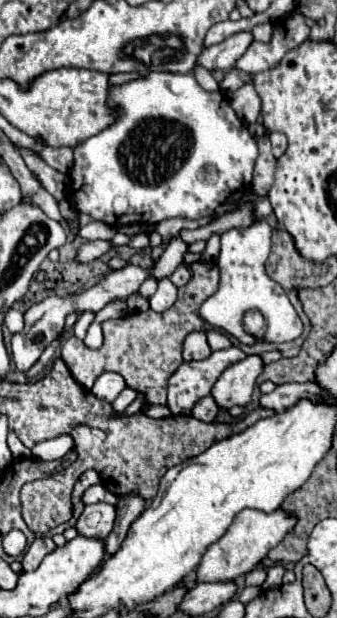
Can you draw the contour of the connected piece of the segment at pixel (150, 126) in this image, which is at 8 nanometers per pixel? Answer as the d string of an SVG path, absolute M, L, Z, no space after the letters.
M150 71L146 77L138 77L134 81L122 83L122 85L110 85L108 87L108 99L106 99L106 107L112 111L114 121L112 125L108 125L106 129L102 129L98 135L84 139L82 143L78 143L76 147L72 147L74 151L74 163L68 171L68 199L72 201L72 205L76 207L78 213L86 213L96 221L102 221L110 227L122 227L128 223L144 223L144 225L156 225L164 219L170 217L184 217L184 219L202 219L208 217L214 207L218 207L218 203L224 203L234 191L242 191L242 189L250 189L252 183L252 169L258 157L258 147L254 137L250 135L246 123L242 119L238 119L238 115L234 113L234 109L230 107L228 99L220 93L220 91L204 91L196 79L194 73L168 73L168 71Z

